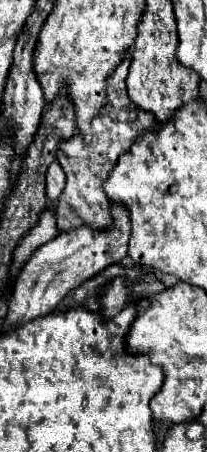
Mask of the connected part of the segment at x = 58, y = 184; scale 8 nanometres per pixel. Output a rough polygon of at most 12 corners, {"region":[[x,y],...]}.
{"region":[[54,161],[46,173],[46,197],[57,201],[65,173]]}

